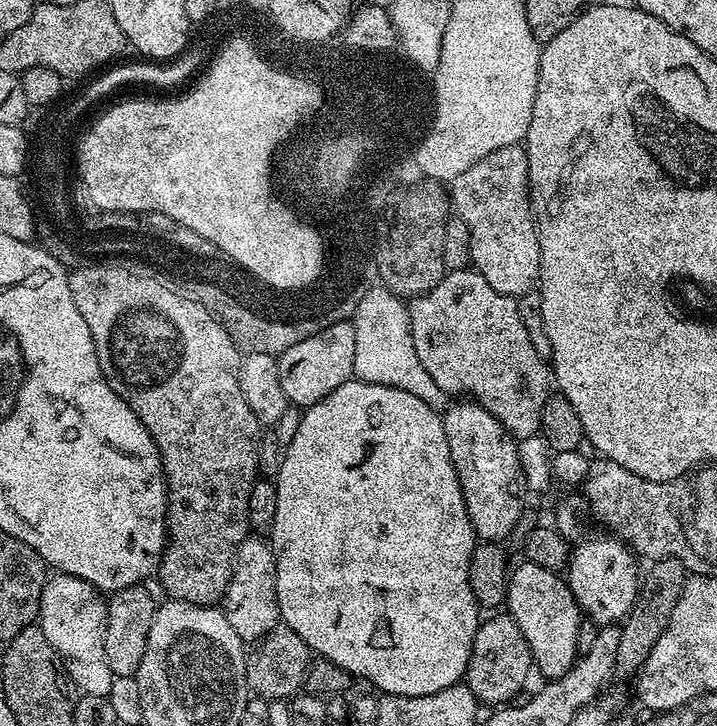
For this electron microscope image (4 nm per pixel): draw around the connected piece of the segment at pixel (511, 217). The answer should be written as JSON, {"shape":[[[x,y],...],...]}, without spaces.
{"shape":[[[511,144],[502,150],[486,154],[470,170],[466,170],[450,184],[450,204],[455,215],[470,230],[472,264],[494,290],[518,298],[537,283],[540,274],[540,239],[536,233],[536,222],[532,214],[532,197],[528,186],[528,153],[520,144]]]}

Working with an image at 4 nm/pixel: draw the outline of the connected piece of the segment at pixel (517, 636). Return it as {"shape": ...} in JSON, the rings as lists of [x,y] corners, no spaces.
{"shape":[[[492,614],[476,632],[466,673],[466,685],[481,705],[507,705],[519,691],[526,688],[528,675],[533,675],[532,651],[514,618],[507,614]]]}

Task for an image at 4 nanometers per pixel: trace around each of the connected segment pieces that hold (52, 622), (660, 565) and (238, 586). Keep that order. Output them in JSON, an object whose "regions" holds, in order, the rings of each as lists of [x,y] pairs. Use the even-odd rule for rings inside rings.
{"regions":[[[[56,574],[53,577],[45,583],[40,599],[38,623],[42,634],[50,638],[50,646],[54,646],[54,650],[58,650],[67,661],[68,674],[81,693],[107,696],[113,674],[106,662],[108,601],[105,593],[81,576]]],[[[680,558],[658,560],[651,567],[648,573],[643,573],[636,601],[619,625],[621,641],[618,642],[616,667],[620,672],[635,674],[640,671],[650,650],[654,650],[654,642],[662,638],[662,630],[666,630],[670,614],[674,614],[674,606],[678,606],[678,598],[682,598],[684,584],[690,579],[690,573]]],[[[252,534],[238,546],[233,574],[222,599],[222,611],[230,626],[234,626],[234,634],[238,634],[238,638],[245,642],[261,640],[281,623],[276,597],[276,559],[267,539]]]]}

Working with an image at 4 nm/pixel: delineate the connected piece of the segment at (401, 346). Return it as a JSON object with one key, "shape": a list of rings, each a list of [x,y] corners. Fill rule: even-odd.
{"shape":[[[352,316],[350,323],[354,326],[354,370],[353,377],[357,380],[365,380],[368,384],[381,384],[398,390],[406,390],[406,394],[414,394],[426,402],[434,411],[443,413],[449,407],[450,397],[448,393],[430,378],[426,366],[418,362],[418,350],[414,350],[414,338],[408,316]]]}

